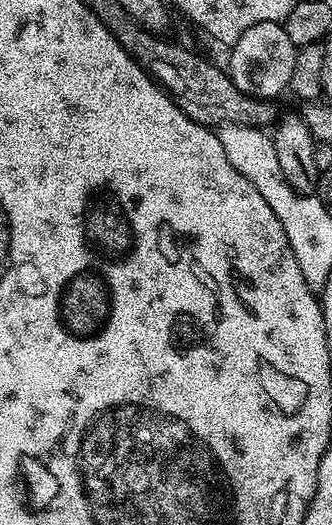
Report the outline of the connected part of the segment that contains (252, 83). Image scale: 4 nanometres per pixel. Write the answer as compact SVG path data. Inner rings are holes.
M260 21L252 25L252 29L244 29L244 33L229 48L230 67L228 74L230 80L240 89L243 95L252 99L277 100L281 91L285 92L290 86L292 65L296 65L298 52L288 41L288 33L282 23Z

